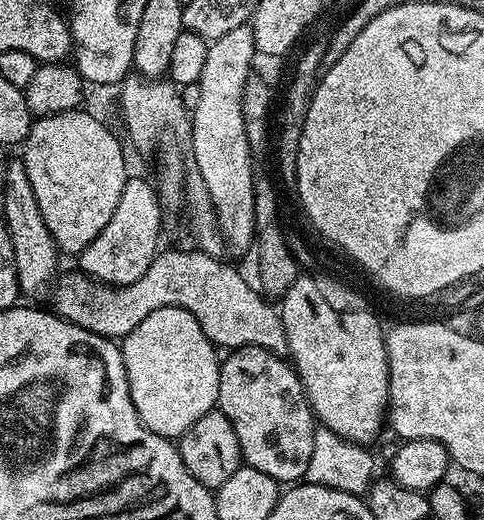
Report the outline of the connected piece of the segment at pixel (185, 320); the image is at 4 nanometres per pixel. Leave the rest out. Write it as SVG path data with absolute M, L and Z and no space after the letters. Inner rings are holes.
M162 308L153 310L141 326L137 326L128 336L122 337L121 351L125 362L125 374L129 378L129 394L137 410L139 420L153 434L178 438L183 436L197 418L205 418L219 403L220 353L216 345L201 330L197 318L184 308Z

